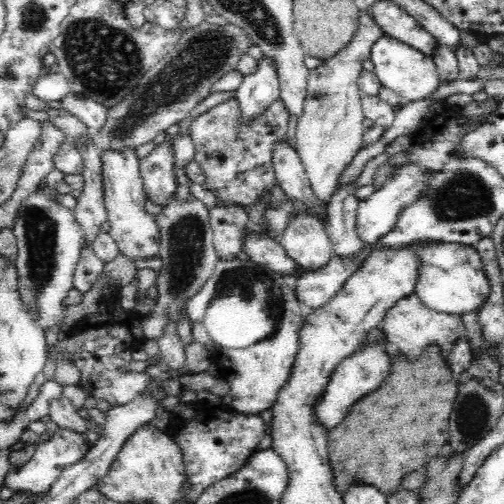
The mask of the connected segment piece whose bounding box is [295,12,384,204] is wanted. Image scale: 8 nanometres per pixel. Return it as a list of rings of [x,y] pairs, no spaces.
[[[362,12],[359,28],[352,41],[338,54],[308,72],[307,95],[304,112],[297,123],[295,148],[310,181],[311,190],[319,202],[329,204],[330,198],[338,188],[342,172],[366,143],[362,124],[365,117],[357,80],[364,70],[363,62],[371,59],[372,46],[383,36],[382,29],[374,23],[372,15]]]

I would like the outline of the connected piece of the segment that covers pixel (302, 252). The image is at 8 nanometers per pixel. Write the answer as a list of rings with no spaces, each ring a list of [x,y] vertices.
[[[312,214],[292,216],[279,241],[301,270],[318,270],[334,256],[325,223]]]

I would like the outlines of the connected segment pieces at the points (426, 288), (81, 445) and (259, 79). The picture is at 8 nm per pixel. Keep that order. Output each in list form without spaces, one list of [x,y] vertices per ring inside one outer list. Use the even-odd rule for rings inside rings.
[[[430,243],[420,250],[415,293],[430,310],[462,315],[477,312],[490,294],[490,283],[474,246],[458,243]]]
[[[59,427],[51,438],[36,445],[35,455],[24,466],[20,466],[20,468],[18,466],[12,467],[12,470],[6,474],[4,487],[33,496],[46,495],[56,479],[60,477],[62,470],[81,460],[90,447],[91,445],[82,437],[82,433]]]
[[[265,55],[257,64],[258,69],[243,76],[243,82],[235,90],[242,121],[248,125],[266,112],[268,106],[279,99],[280,94],[280,83],[272,59]]]

